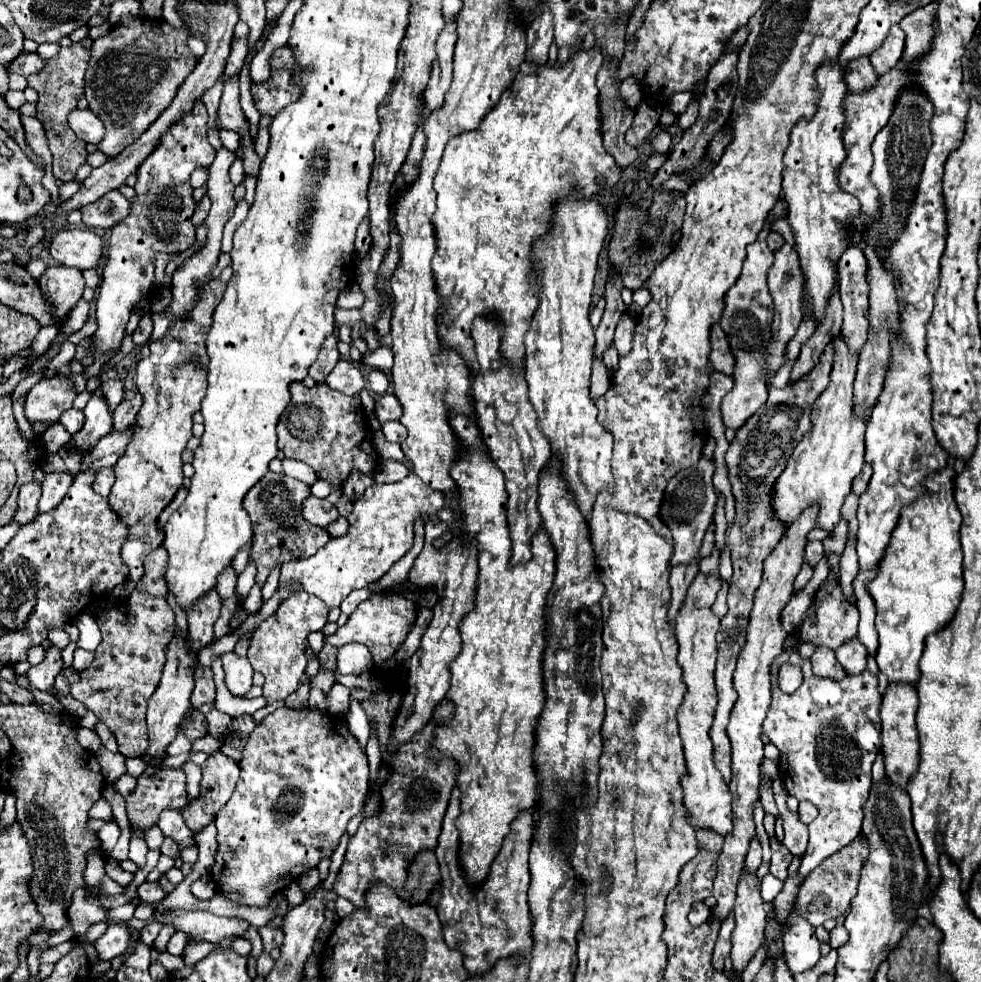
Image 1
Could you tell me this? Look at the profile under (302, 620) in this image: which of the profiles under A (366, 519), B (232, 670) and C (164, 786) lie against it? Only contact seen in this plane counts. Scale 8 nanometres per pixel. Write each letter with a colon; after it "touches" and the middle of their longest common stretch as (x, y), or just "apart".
A: touches (316, 596)
B: touches (250, 663)
C: apart

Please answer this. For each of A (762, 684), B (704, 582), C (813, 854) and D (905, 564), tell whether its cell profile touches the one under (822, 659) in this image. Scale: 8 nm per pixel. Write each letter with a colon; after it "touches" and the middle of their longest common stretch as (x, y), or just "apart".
A: apart
B: apart
C: touches (823, 677)
D: apart

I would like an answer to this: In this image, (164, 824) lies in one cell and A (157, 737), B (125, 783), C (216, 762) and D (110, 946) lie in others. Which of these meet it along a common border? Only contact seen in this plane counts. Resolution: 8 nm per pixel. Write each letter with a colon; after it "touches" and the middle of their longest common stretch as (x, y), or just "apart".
A: apart
B: apart
C: touches (186, 823)
D: apart

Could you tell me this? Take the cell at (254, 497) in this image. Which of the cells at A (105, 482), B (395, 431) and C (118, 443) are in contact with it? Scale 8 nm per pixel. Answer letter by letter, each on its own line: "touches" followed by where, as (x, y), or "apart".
A: apart
B: apart
C: apart

